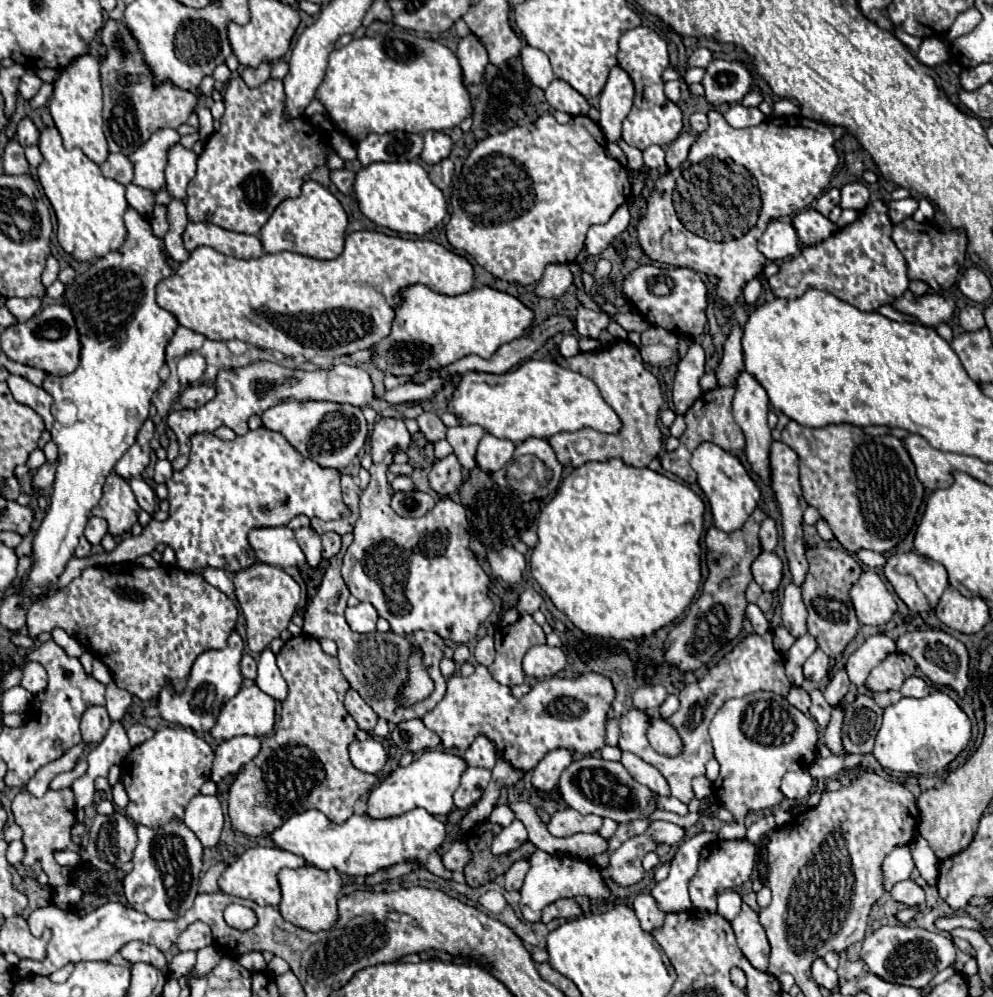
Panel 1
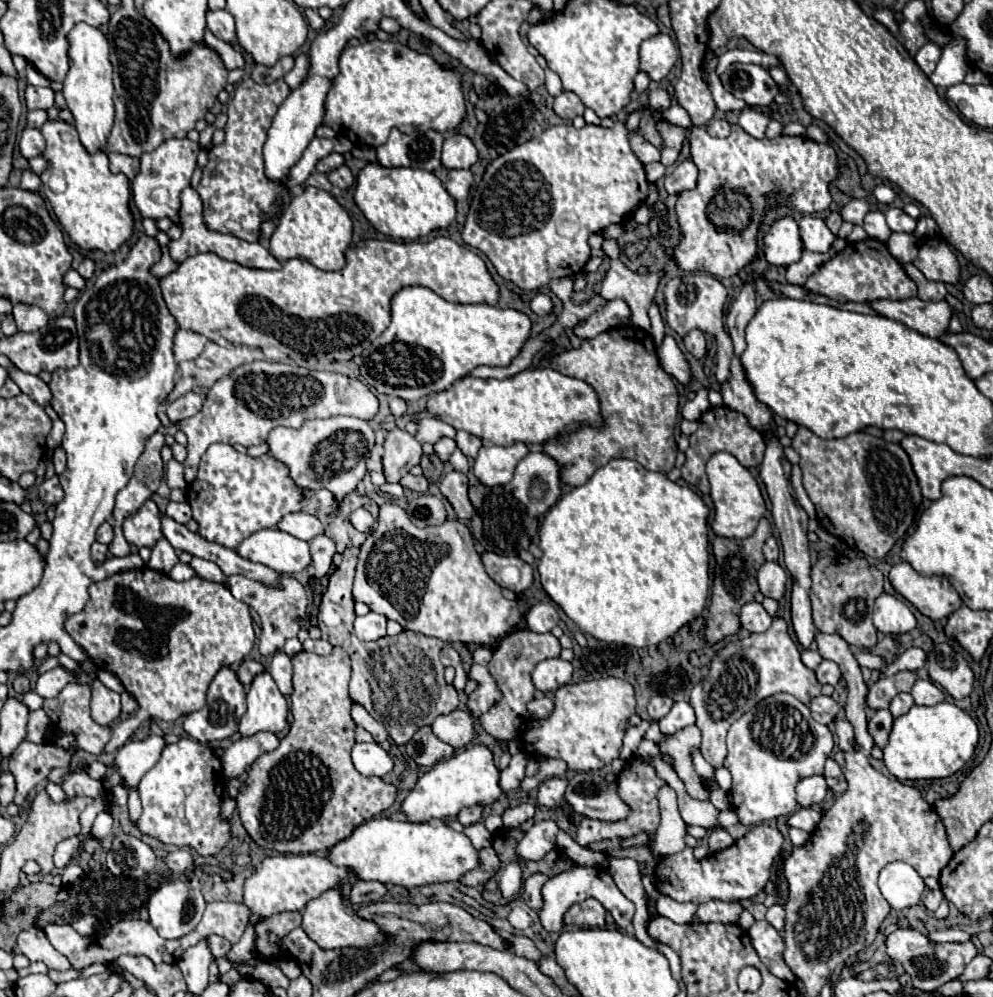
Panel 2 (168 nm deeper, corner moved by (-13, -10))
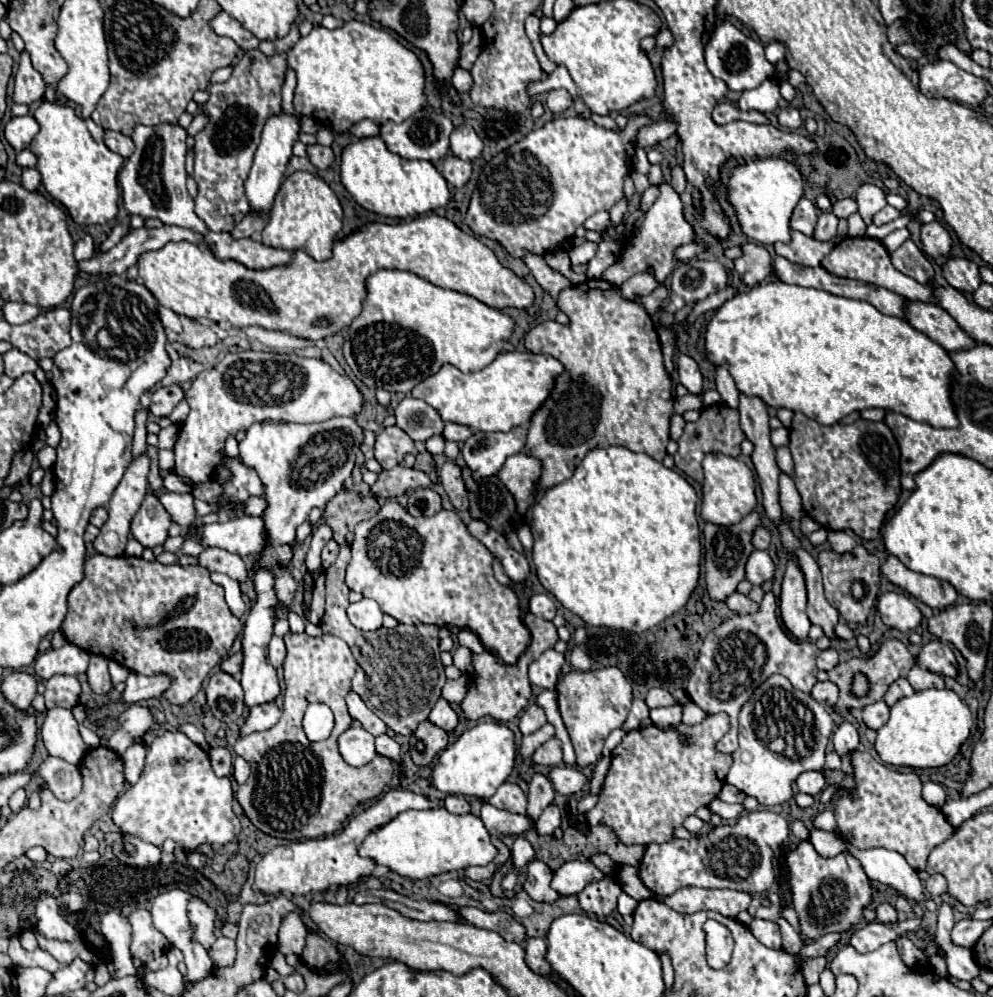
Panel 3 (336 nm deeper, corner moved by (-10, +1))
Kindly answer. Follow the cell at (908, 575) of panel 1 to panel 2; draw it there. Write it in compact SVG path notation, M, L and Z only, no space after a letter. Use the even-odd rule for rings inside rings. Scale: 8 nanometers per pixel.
M907 561L891 567L889 581L899 595L933 621L949 617L963 605L959 593L945 577L921 577Z

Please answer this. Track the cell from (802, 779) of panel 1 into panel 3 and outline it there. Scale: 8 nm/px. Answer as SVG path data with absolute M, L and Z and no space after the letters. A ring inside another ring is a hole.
M802 772L796 780L796 786L800 792L804 794L810 794L810 796L818 796L824 786L826 786L826 780L822 776L822 772Z

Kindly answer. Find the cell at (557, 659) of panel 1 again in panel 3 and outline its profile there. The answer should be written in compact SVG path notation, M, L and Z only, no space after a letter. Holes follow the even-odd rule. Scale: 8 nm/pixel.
M546 650L538 660L530 664L530 682L540 688L554 690L558 676L562 672L562 664L564 664L564 654L556 650Z

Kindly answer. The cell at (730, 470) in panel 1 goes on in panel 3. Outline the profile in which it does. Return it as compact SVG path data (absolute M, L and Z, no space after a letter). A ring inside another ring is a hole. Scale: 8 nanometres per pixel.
M710 452L704 456L704 486L702 486L702 508L700 516L704 522L718 526L738 524L756 508L756 480L752 470L738 458Z

